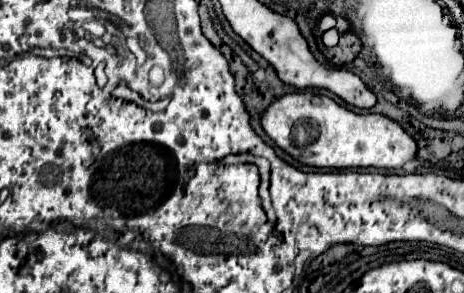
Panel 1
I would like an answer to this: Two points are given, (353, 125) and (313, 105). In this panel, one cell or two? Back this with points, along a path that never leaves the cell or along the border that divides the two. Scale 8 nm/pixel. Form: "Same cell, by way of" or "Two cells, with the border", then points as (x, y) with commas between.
Same cell, by way of (332, 114)

